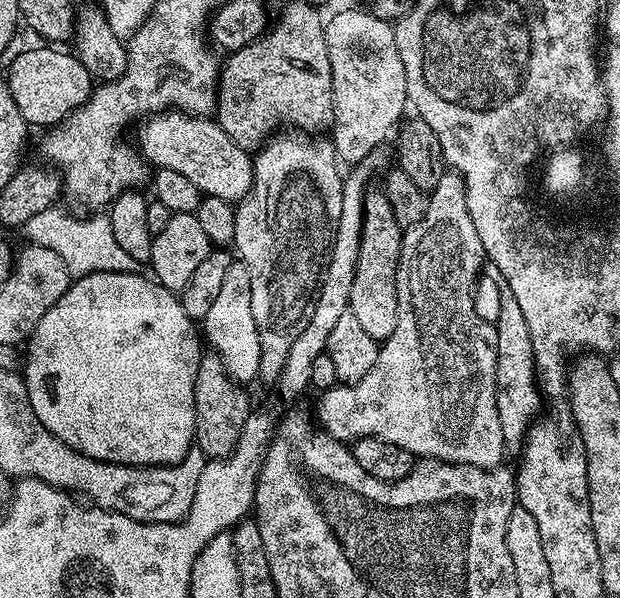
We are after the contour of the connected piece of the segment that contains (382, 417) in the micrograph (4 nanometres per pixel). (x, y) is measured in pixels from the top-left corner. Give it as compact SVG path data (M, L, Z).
M447 171L443 179L439 179L439 187L429 194L427 215L419 219L409 229L404 230L401 239L401 254L397 268L397 302L399 303L399 319L395 323L395 331L387 340L380 342L375 359L375 367L359 379L354 385L337 384L334 389L326 389L320 394L321 402L317 405L316 420L321 420L320 428L337 441L352 443L361 437L378 437L387 443L395 443L395 447L403 447L403 451L413 454L417 459L447 461L450 465L474 465L480 469L494 470L502 464L501 456L507 453L503 439L503 426L499 423L499 407L497 406L497 384L495 383L495 339L496 328L489 325L477 314L477 276L481 273L481 264L486 264L485 248L479 239L479 231L475 231L475 223L471 221L471 211L467 211L467 195L465 184L458 173Z

